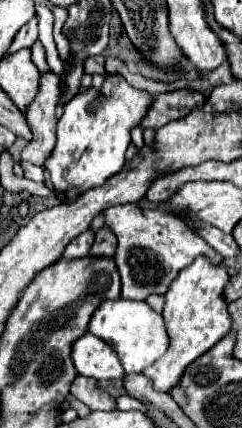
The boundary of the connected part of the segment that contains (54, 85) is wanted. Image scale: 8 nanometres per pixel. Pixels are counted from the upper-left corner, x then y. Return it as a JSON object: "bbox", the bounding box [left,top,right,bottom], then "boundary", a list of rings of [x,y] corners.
{"bbox":[21,74,60,168],"boundary":[[[44,74],[40,80],[40,92],[28,106],[26,118],[34,134],[32,142],[22,150],[21,159],[46,168],[56,142],[56,106],[60,98],[60,80],[56,74]]]}

